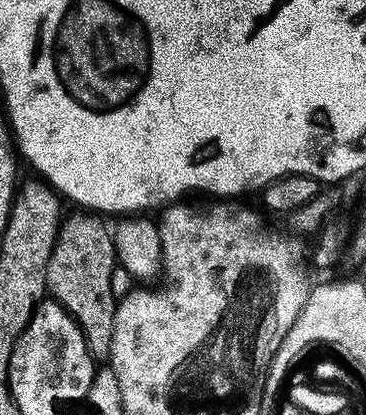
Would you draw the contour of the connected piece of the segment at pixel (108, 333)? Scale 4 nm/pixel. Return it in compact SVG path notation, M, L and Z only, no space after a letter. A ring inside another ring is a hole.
M76 214L80 215L68 215L61 222L53 255L46 269L47 294L74 317L84 331L93 356L108 357L114 345L118 306L114 297L114 269L118 265L114 231L111 226L104 224L107 222L99 214Z

